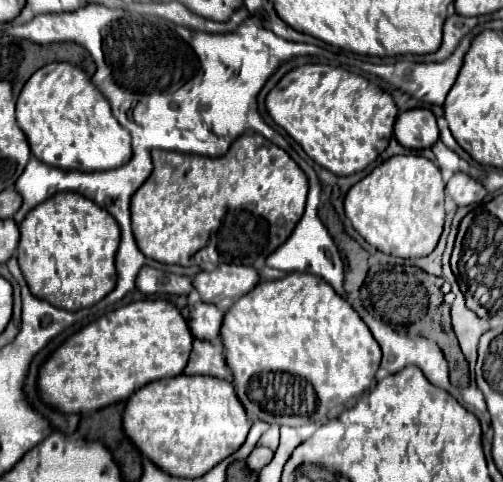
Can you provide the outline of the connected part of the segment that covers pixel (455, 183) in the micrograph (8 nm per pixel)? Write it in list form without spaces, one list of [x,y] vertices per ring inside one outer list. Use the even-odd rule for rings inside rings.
[[[454,174],[446,184],[446,194],[458,206],[468,206],[482,202],[486,196],[486,188],[468,174]]]

